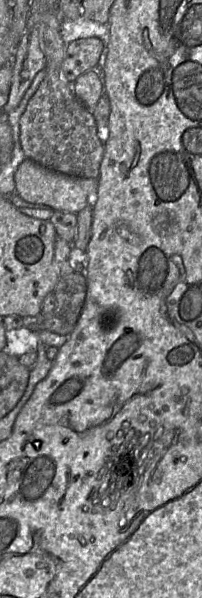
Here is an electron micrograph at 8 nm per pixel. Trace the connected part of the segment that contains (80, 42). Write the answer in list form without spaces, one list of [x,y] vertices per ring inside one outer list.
[[[97,37],[80,38],[65,48],[61,65],[62,73],[69,83],[73,83],[81,74],[98,66],[104,43]]]

